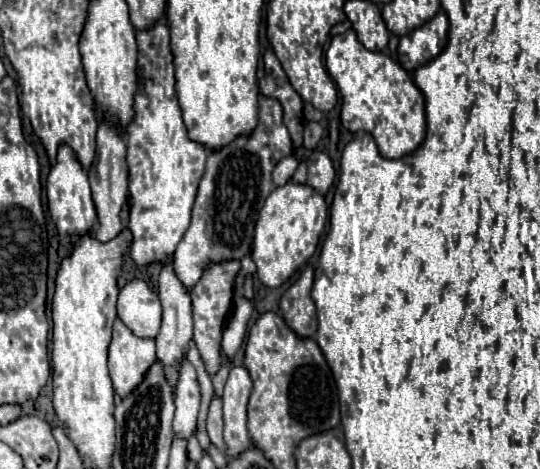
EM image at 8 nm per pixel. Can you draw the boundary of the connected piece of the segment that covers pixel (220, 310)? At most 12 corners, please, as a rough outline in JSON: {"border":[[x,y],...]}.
{"border":[[240,262],[216,264],[192,290],[194,342],[208,376],[222,328]]}

